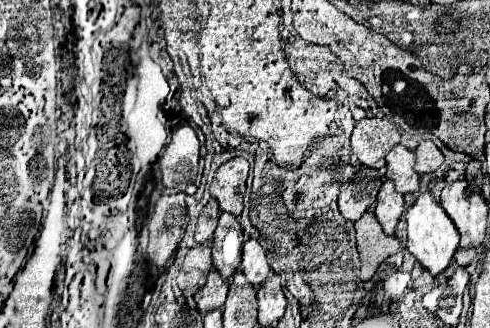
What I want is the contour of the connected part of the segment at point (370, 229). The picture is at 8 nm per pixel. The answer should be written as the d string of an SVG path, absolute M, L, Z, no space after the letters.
M373 213L361 215L359 221L355 221L355 231L357 231L357 251L361 259L361 281L369 281L377 267L397 249L401 247L397 237L389 237L383 233L379 221L375 219Z

